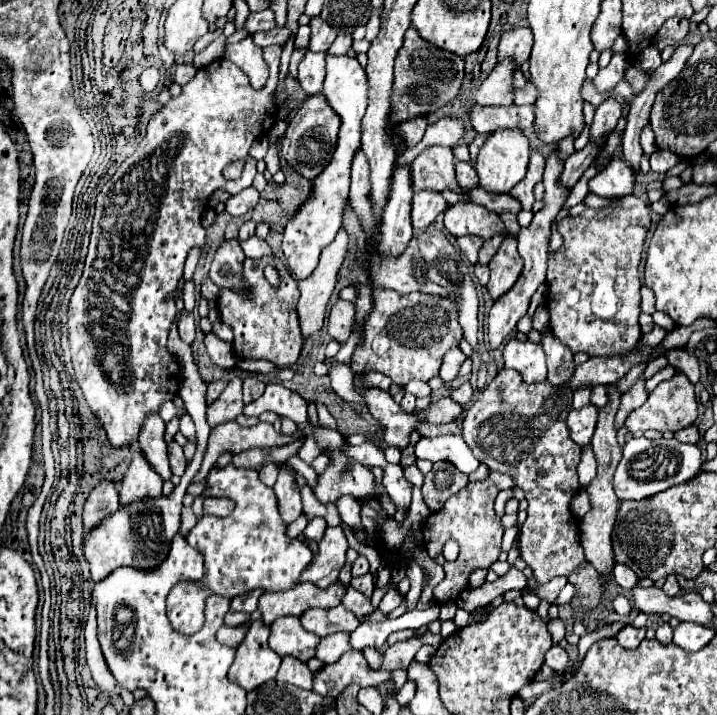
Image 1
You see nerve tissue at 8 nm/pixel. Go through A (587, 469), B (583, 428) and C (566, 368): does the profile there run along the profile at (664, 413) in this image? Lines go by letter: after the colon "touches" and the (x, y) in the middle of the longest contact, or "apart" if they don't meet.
A: apart
B: apart
C: apart

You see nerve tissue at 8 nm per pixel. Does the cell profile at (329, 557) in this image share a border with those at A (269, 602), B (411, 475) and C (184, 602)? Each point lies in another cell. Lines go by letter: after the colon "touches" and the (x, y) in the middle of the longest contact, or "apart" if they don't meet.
A: touches (316, 584)
B: apart
C: touches (303, 569)

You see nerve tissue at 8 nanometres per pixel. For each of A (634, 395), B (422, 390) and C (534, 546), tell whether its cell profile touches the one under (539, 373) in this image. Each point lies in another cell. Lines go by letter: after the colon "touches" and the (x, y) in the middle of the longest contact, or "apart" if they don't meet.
A: apart
B: apart
C: touches (523, 377)

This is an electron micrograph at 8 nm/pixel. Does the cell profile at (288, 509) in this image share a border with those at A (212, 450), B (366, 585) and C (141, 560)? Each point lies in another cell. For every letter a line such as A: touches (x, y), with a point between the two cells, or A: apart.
A: apart
B: apart
C: apart

